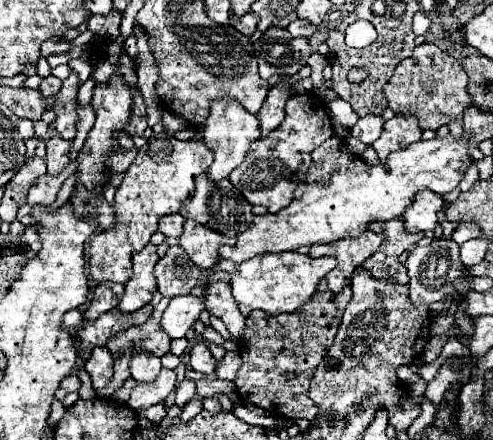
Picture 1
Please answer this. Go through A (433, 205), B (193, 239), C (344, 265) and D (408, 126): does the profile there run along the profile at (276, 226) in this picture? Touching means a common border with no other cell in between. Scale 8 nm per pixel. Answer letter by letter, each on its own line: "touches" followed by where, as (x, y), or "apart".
A: touches (416, 194)
B: touches (222, 246)
C: touches (340, 239)
D: touches (397, 151)

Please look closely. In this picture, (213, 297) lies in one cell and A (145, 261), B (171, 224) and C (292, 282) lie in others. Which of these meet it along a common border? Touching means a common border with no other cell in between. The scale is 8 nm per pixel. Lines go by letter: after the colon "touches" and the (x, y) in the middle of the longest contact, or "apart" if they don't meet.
A: apart
B: apart
C: touches (232, 294)

